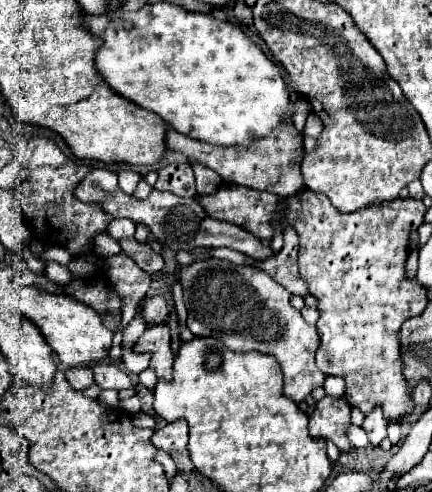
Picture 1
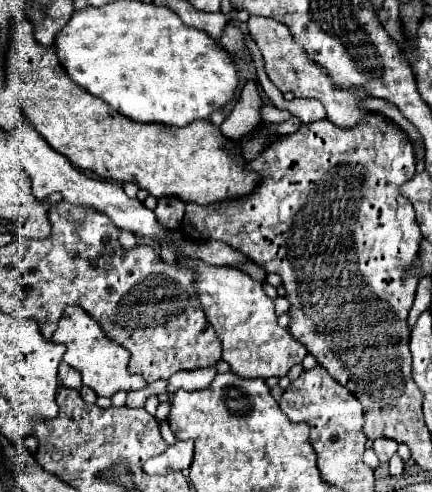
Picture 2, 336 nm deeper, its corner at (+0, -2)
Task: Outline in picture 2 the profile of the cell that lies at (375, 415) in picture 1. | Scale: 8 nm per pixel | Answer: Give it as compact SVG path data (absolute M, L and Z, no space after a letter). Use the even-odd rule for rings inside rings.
M378 438L378 440L374 440L372 448L374 448L380 462L388 462L396 454L398 444L394 440L390 440L390 438Z

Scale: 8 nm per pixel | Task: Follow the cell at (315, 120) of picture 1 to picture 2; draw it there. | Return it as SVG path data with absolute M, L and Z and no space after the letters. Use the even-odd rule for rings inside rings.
M262 103L261 105L261 120L263 122L283 122L291 117L287 110L279 110L275 106Z

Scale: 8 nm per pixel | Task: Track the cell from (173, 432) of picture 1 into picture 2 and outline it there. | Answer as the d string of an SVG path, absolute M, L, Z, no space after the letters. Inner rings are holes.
M176 442L174 446L168 446L168 450L156 458L150 458L144 464L146 474L168 474L174 470L186 470L192 464L194 454L194 442Z

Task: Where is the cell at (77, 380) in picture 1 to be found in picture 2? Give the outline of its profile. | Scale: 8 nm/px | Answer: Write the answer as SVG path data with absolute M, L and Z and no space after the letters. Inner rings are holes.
M60 362L58 376L60 376L60 384L62 384L62 386L72 388L72 390L80 390L80 388L82 388L82 378L80 378L78 370L74 370L74 368L68 366L66 362Z

